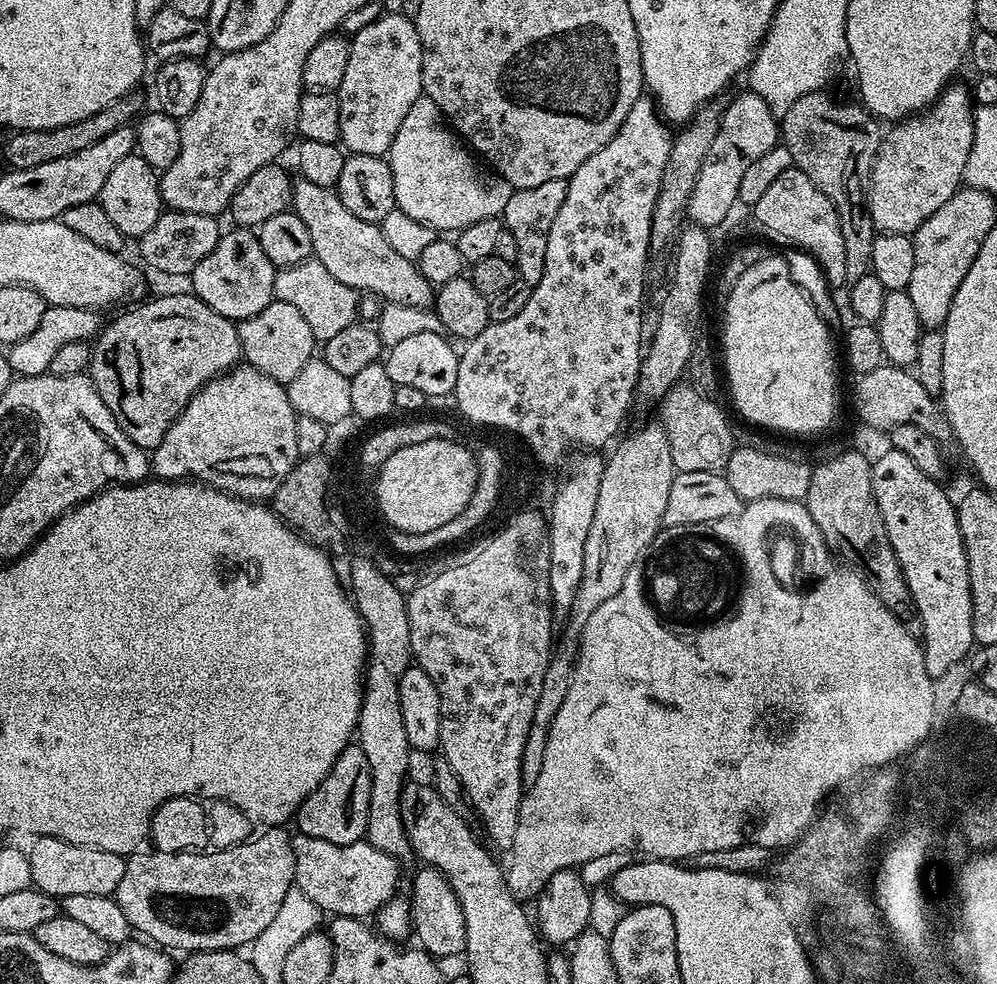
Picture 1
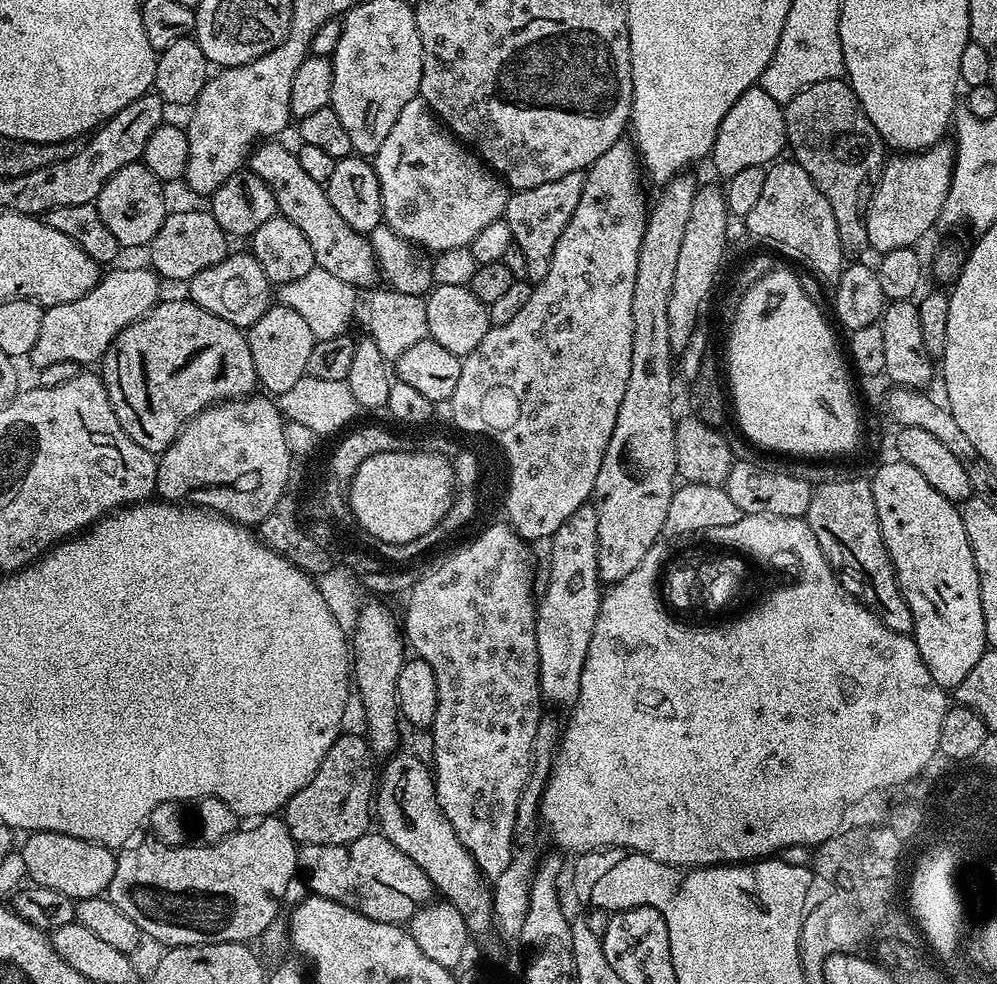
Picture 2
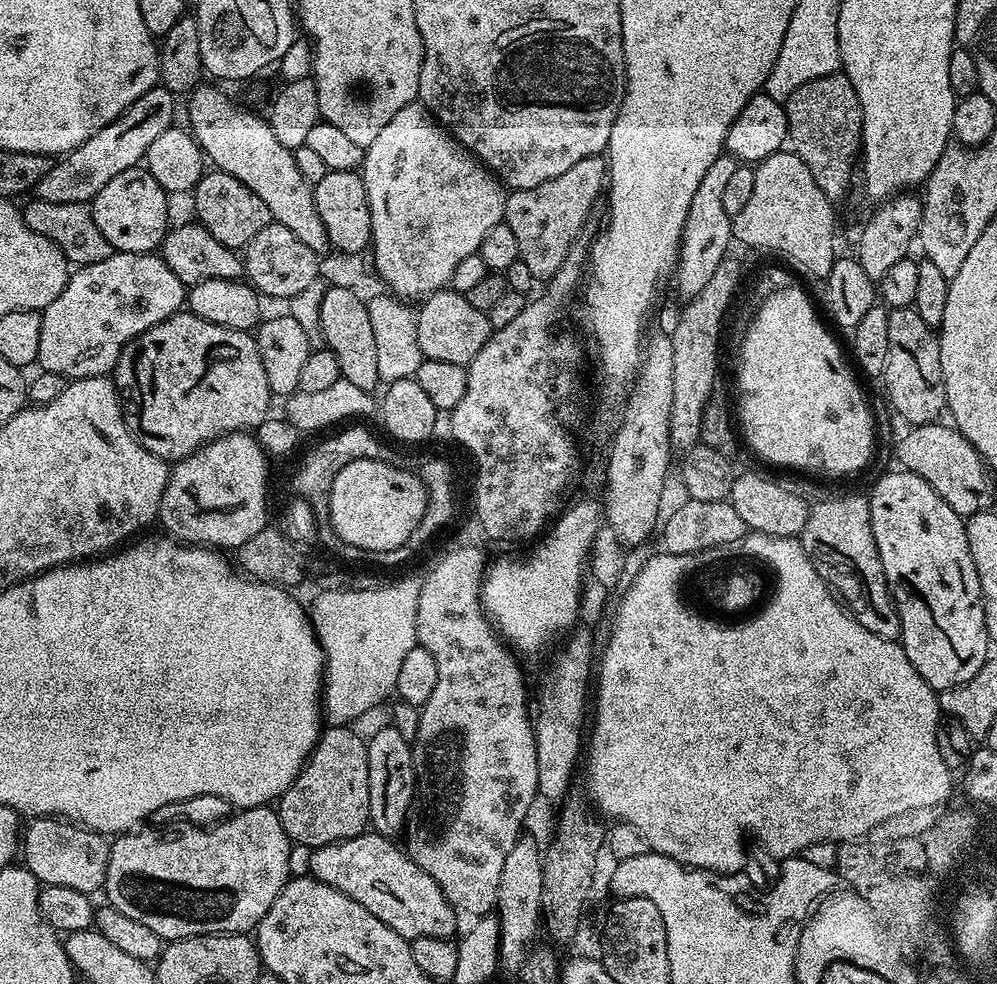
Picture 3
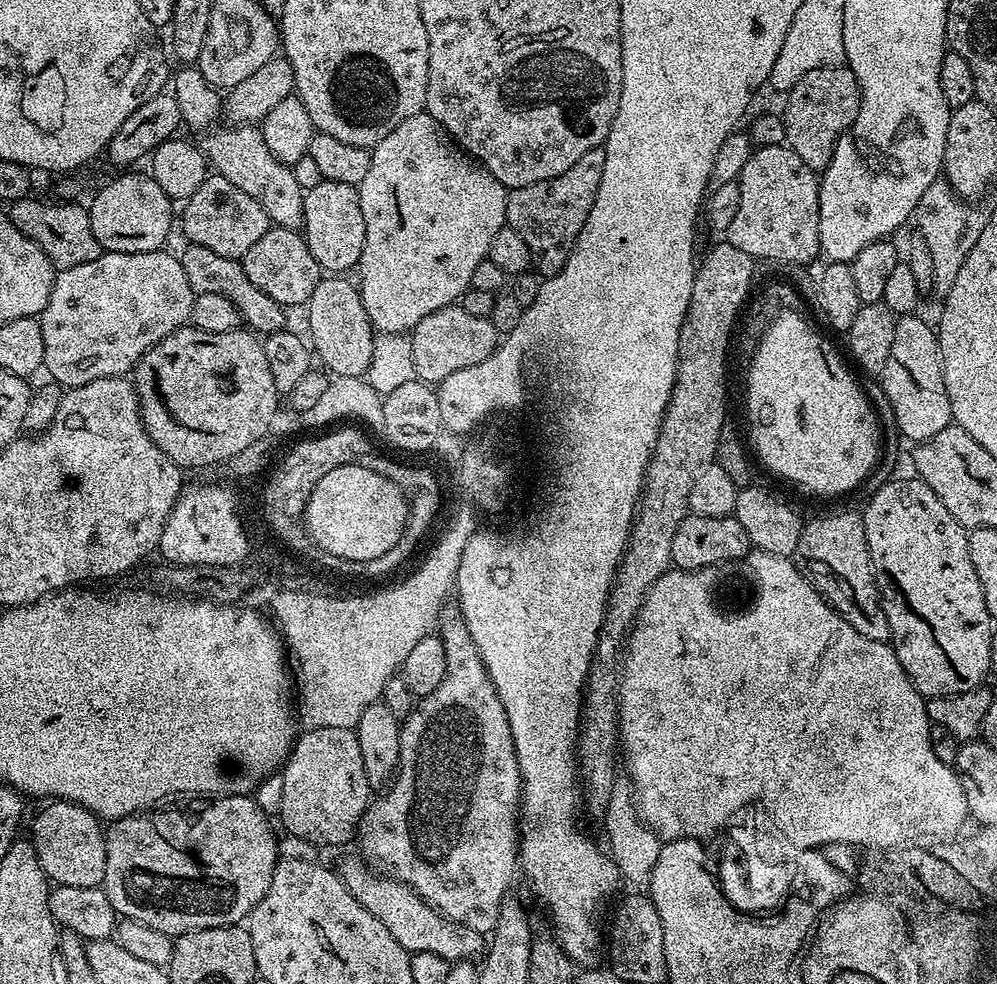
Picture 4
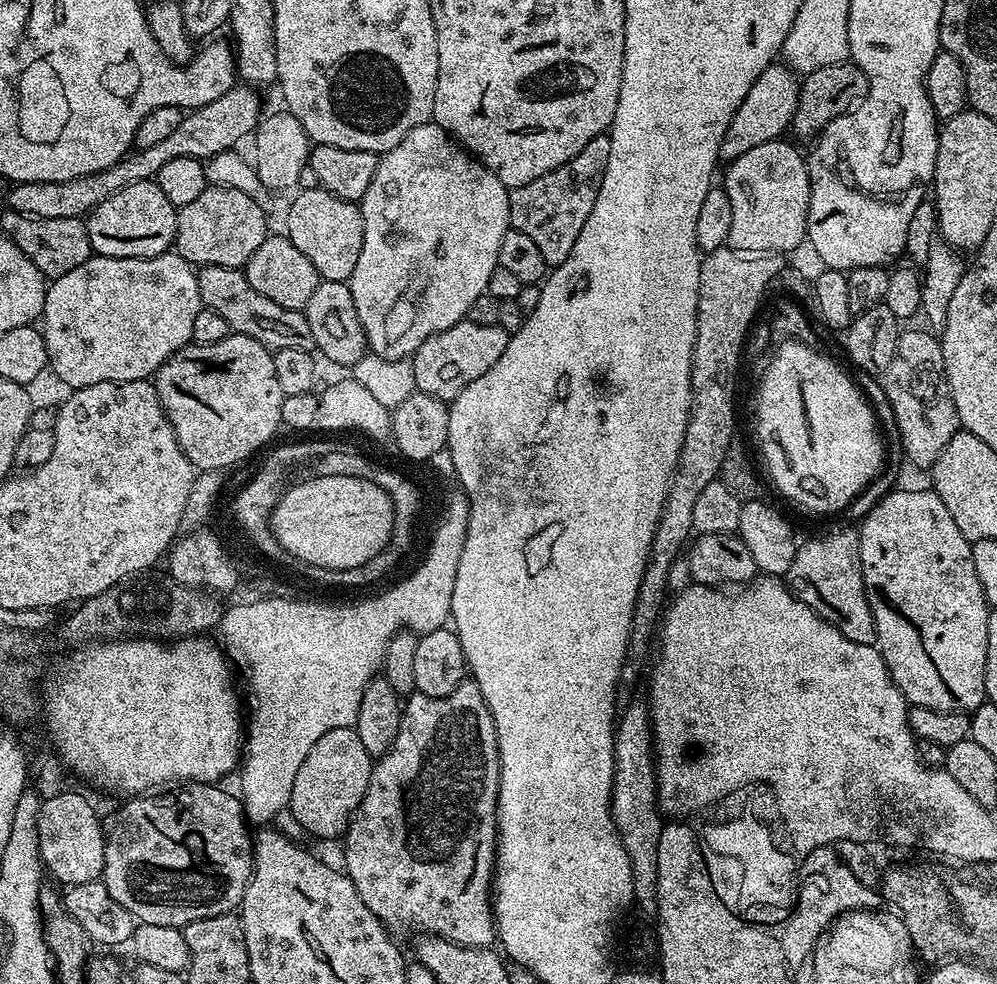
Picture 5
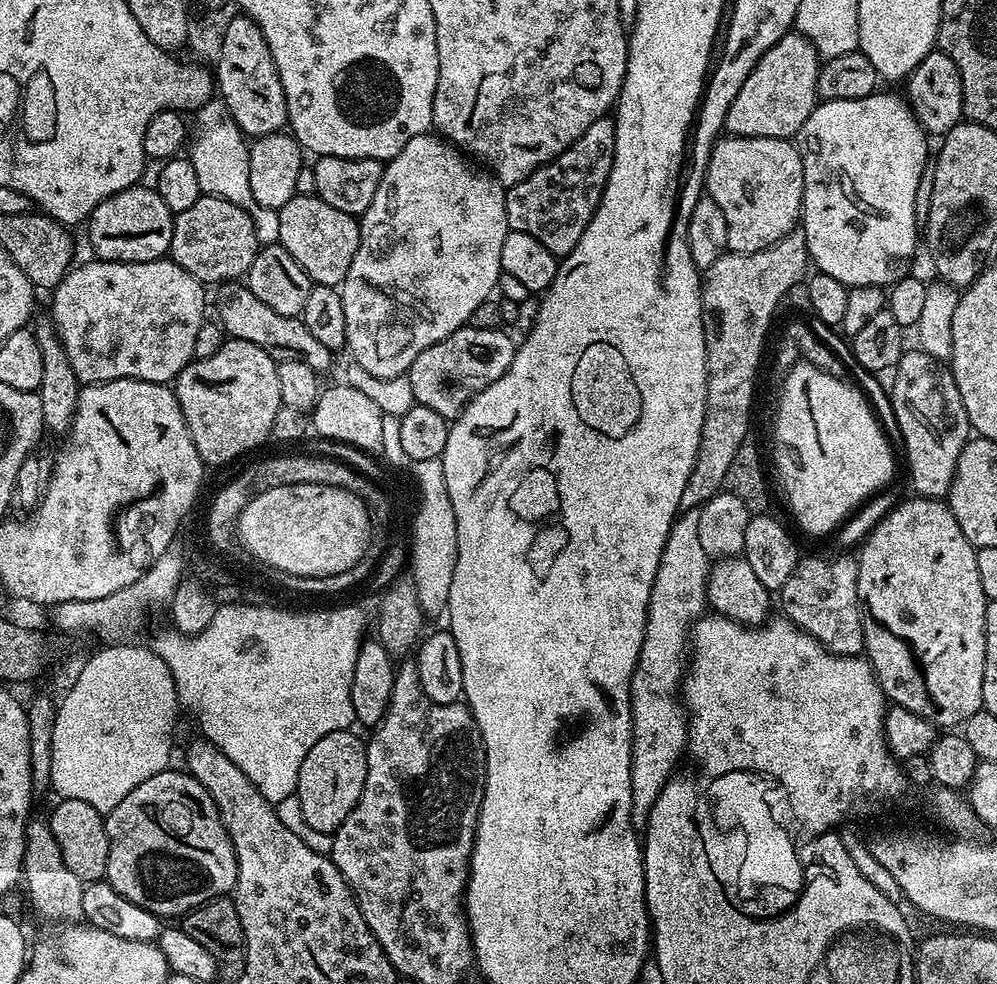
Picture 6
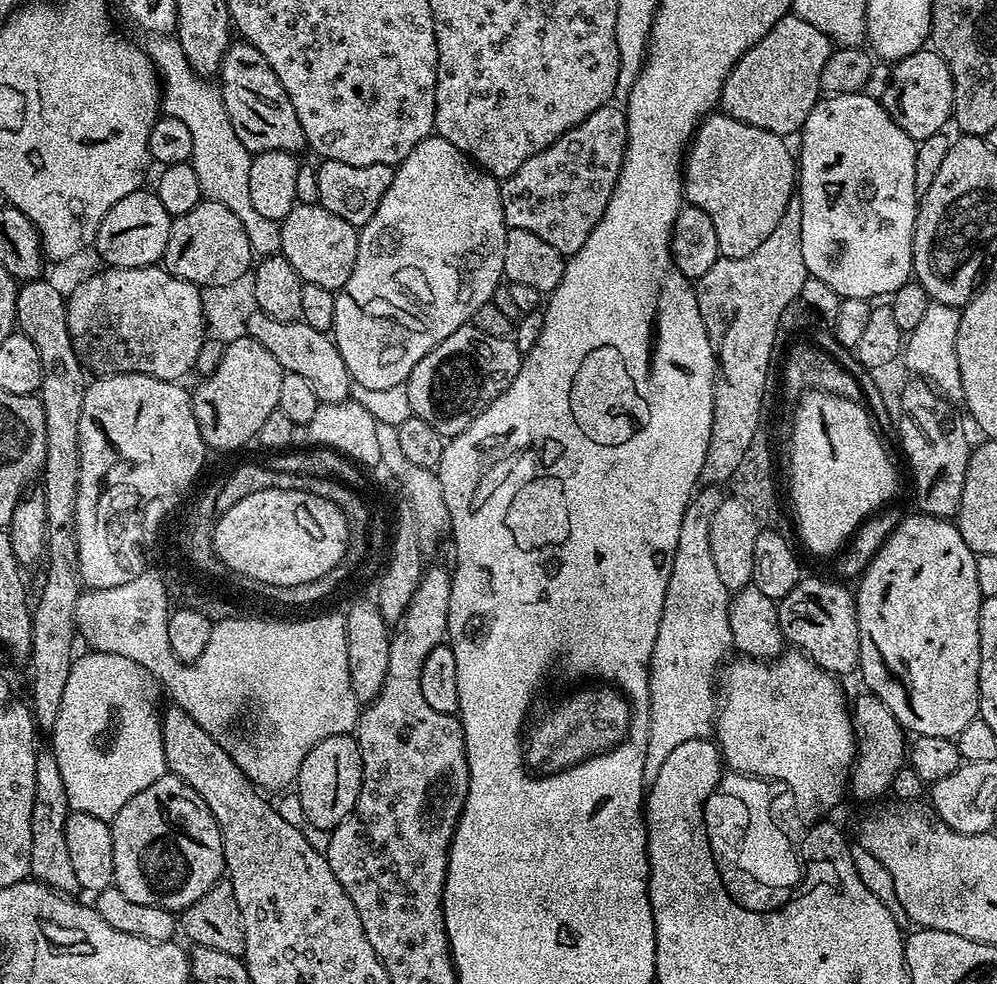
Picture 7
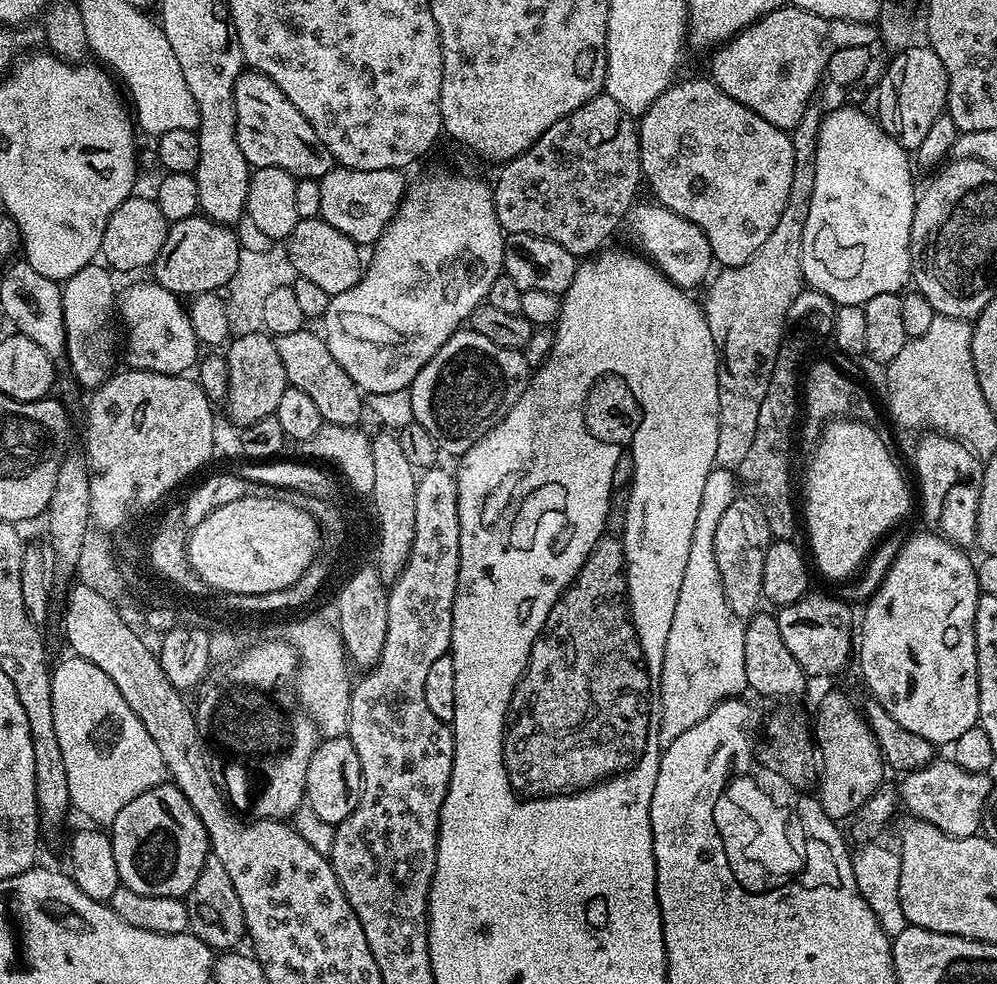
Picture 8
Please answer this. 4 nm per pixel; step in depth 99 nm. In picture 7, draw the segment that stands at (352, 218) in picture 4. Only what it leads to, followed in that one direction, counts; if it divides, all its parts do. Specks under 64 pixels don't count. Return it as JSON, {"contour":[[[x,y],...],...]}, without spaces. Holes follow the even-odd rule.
{"contour":[[[297,203],[295,208],[286,214],[286,218],[279,221],[280,233],[282,234],[282,246],[279,255],[294,266],[294,270],[299,274],[304,284],[313,284],[323,288],[338,290],[350,278],[354,270],[354,262],[358,258],[358,238],[360,233],[357,225],[346,222],[346,218],[338,218],[338,214],[330,214],[321,204],[301,204]]]}

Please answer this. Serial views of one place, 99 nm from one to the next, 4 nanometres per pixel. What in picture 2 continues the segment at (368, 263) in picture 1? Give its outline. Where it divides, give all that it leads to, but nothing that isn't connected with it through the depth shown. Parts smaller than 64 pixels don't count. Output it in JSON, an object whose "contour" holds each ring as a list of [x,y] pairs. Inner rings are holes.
{"contour":[[[271,140],[259,143],[249,156],[249,171],[258,174],[270,186],[276,198],[277,213],[294,222],[294,226],[298,226],[298,230],[302,230],[304,237],[310,241],[310,247],[314,249],[316,267],[329,271],[334,277],[357,289],[371,289],[378,271],[371,239],[365,233],[356,232],[346,226],[346,222],[339,217],[338,210],[330,206],[327,189],[314,178],[308,177],[295,153],[280,142]]]}

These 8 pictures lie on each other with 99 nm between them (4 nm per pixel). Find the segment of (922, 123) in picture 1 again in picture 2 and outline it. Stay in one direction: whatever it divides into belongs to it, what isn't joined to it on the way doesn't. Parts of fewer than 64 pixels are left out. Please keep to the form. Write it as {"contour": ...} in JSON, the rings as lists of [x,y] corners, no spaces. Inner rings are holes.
{"contour":[[[941,142],[922,152],[893,157],[885,163],[866,209],[868,248],[876,254],[919,245],[919,240],[932,227],[937,227],[950,186],[956,150],[951,143]]]}

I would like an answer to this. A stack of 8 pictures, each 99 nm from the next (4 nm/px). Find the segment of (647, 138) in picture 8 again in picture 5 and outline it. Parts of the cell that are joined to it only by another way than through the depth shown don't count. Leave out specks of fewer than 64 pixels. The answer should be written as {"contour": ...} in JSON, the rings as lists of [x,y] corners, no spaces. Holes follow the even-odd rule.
{"contour":[[[786,141],[762,142],[725,167],[722,187],[730,198],[731,211],[728,244],[734,250],[789,254],[805,243],[810,210],[808,162],[803,151]]]}

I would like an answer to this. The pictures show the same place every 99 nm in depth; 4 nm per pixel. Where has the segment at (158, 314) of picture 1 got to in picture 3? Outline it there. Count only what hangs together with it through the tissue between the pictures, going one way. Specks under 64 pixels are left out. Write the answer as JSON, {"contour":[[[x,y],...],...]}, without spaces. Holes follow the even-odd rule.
{"contour":[[[187,310],[176,312],[169,320],[130,341],[116,363],[114,383],[120,393],[126,426],[140,445],[165,462],[184,460],[203,444],[227,436],[229,432],[259,428],[263,420],[269,419],[268,407],[274,403],[255,335],[251,331],[206,322]]]}

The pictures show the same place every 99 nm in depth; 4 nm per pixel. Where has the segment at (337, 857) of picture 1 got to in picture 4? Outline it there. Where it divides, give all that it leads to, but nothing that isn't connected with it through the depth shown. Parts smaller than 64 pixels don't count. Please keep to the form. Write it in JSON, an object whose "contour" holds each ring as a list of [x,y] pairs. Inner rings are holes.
{"contour":[[[359,855],[356,856],[348,856],[341,862],[338,867],[340,881],[346,890],[350,890],[350,894],[354,894],[354,898],[358,898],[358,902],[362,902],[362,906],[366,906],[366,910],[370,910],[370,914],[374,914],[374,918],[378,918],[378,922],[382,922],[382,926],[386,926],[386,930],[390,930],[390,934],[394,934],[398,946],[402,946],[409,954],[438,954],[438,958],[446,958],[449,962],[472,960],[485,951],[486,940],[481,933],[447,920],[413,888],[387,874],[371,872],[367,868],[369,865]]]}

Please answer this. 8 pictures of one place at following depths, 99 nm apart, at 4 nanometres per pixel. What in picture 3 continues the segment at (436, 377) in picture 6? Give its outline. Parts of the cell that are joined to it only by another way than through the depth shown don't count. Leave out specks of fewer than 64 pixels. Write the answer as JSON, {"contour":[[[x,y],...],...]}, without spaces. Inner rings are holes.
{"contour":[[[434,292],[431,296],[423,297],[420,306],[416,312],[418,346],[425,360],[454,362],[467,366],[474,354],[478,354],[482,346],[486,346],[488,337],[494,331],[488,321],[487,312],[470,306],[467,295],[463,292]]]}

